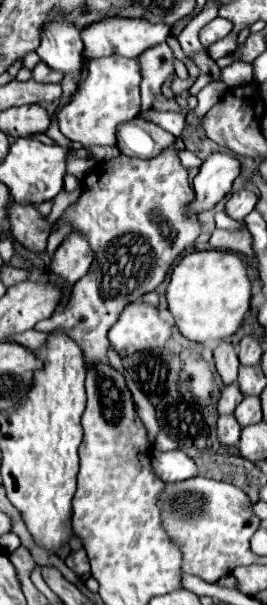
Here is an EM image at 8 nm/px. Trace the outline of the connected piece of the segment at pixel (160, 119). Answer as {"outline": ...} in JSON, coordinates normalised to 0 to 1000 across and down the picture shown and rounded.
{"outline":[[[659,157],[655,164],[682,177],[678,187],[648,185],[588,185],[573,180],[528,185],[524,192],[562,202],[581,203],[614,215],[648,221],[659,228],[678,228],[685,213],[697,208],[697,192],[712,185],[700,165],[682,162],[674,157]]]}

